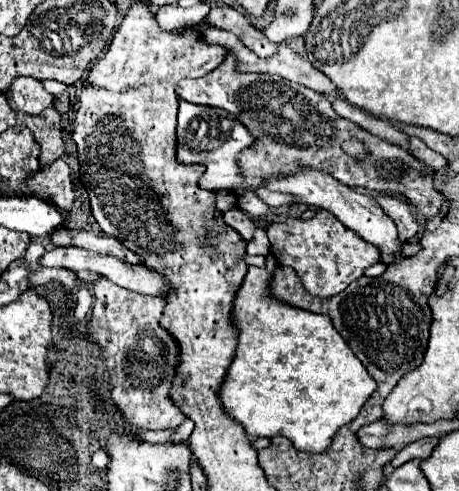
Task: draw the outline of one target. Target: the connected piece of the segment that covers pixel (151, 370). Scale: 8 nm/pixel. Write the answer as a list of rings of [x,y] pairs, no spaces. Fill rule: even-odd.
[[[99,277],[91,283],[95,296],[89,331],[93,343],[101,345],[99,359],[105,361],[113,381],[111,399],[117,405],[123,423],[139,429],[175,429],[185,421],[185,415],[169,397],[169,383],[177,367],[177,345],[159,325],[161,297],[139,295]]]

